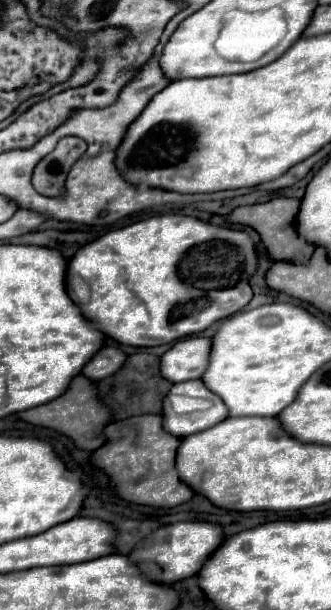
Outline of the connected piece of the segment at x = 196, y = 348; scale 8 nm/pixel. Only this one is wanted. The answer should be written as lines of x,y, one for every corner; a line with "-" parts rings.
185,338
175,342
161,356
161,374
171,382
197,380
205,374
211,356
211,338

